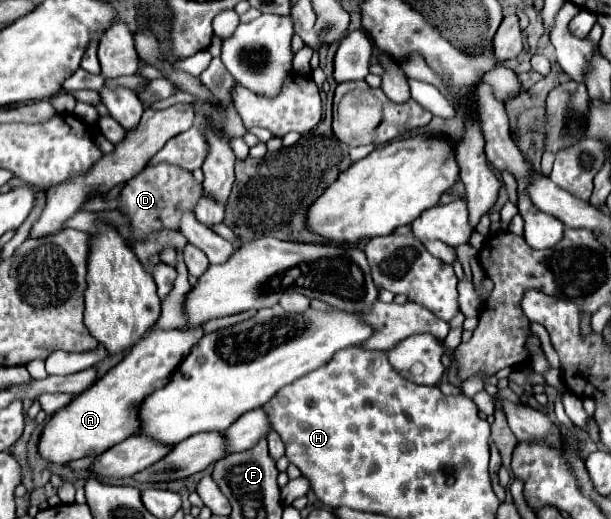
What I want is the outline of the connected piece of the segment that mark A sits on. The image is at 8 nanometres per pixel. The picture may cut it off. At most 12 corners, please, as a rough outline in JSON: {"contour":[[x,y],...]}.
{"contour":[[154,329],[48,421],[54,463],[96,455],[140,431],[204,331]]}

